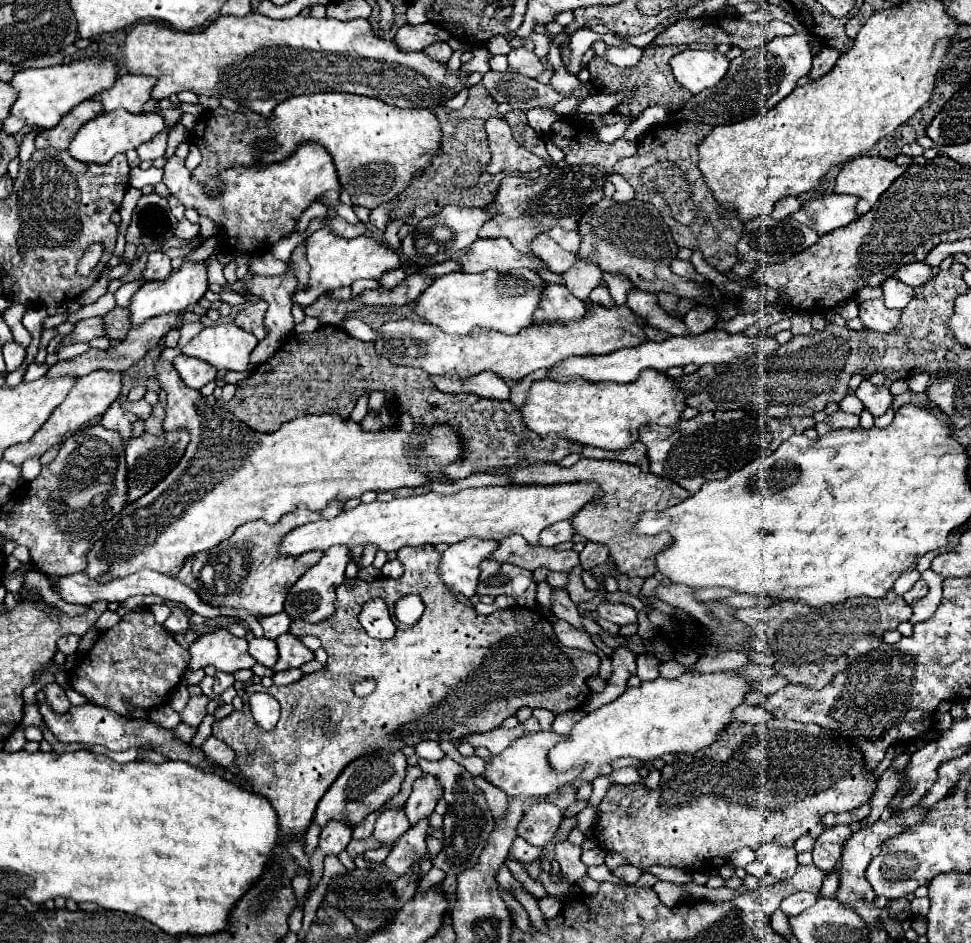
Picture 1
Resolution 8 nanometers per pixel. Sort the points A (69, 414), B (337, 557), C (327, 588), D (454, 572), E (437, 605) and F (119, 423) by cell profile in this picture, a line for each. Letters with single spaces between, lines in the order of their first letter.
A
B C
D
E
F

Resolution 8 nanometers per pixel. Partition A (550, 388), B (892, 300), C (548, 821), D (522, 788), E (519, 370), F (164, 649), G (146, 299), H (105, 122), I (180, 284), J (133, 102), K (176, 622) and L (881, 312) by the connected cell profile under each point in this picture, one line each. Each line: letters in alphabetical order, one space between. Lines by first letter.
A
B
C
D
E
F
G I
H
J
K
L

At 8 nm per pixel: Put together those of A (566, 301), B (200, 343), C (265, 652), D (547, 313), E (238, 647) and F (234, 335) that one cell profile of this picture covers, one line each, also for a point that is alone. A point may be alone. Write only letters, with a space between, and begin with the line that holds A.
A D
B F
C
E

